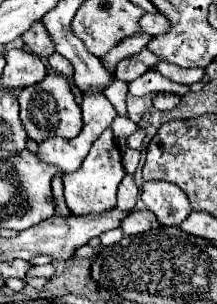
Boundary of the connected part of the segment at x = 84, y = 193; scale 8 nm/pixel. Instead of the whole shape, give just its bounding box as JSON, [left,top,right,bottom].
[63,128,125,216]

